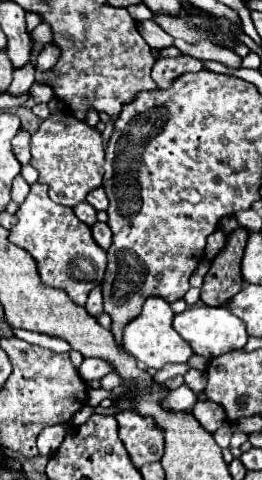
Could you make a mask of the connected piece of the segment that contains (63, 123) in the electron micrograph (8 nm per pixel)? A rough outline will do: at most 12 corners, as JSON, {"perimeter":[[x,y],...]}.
{"perimeter":[[51,114],[31,138],[49,198],[75,206],[101,186],[97,128]]}

